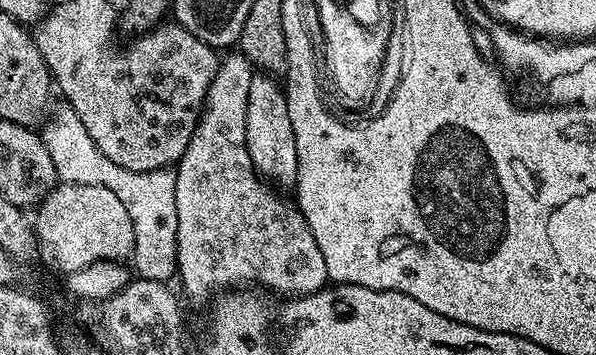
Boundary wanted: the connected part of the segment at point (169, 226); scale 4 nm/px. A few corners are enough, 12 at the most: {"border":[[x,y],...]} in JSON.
{"border":[[73,107],[39,134],[58,180],[103,185],[142,279],[177,275],[176,174],[103,157]]}

